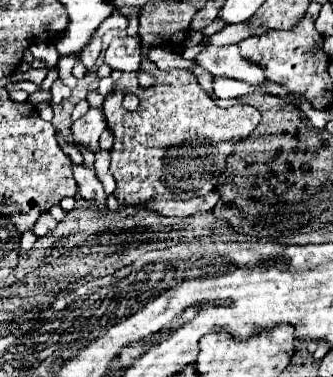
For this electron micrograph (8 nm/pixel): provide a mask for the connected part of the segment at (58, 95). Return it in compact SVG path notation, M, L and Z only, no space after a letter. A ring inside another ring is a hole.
M57 79L57 81L53 83L51 91L53 91L53 103L61 103L63 99L67 99L71 94L71 89L63 84L61 79Z

